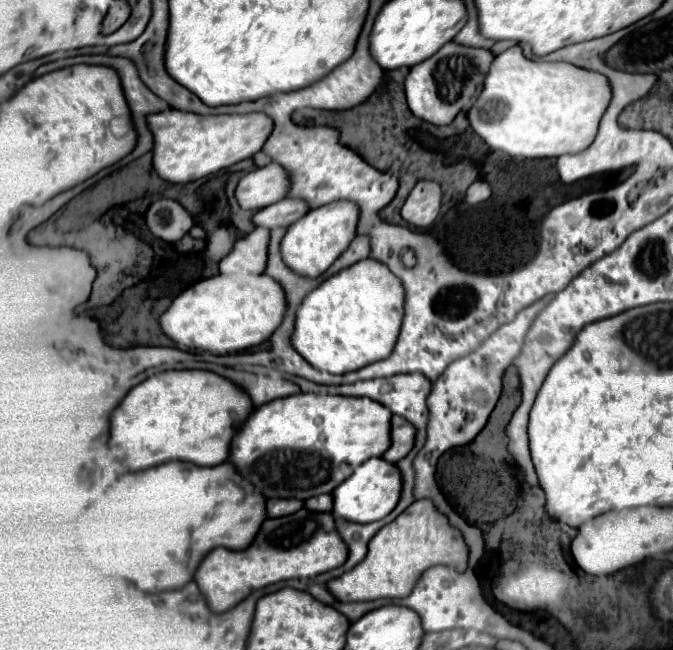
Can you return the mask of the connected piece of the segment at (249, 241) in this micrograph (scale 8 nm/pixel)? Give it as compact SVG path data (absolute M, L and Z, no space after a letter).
M256 228L238 240L234 250L220 262L222 274L262 274L268 262L270 228Z

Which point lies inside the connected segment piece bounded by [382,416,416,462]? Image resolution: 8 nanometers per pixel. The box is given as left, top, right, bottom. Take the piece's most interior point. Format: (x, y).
(403, 434)

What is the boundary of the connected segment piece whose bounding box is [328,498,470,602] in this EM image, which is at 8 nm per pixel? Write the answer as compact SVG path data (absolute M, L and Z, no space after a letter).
M428 498L416 500L370 540L368 554L358 566L328 582L328 590L340 602L404 598L412 592L422 572L436 564L446 564L458 572L464 572L468 568L468 554L470 550L462 538L462 532L454 528L450 520L438 512L438 508L434 508L434 502Z

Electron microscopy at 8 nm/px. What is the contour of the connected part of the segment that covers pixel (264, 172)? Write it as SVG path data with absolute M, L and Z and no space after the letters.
M276 162L248 172L238 188L236 198L244 210L260 210L288 196L288 172Z

